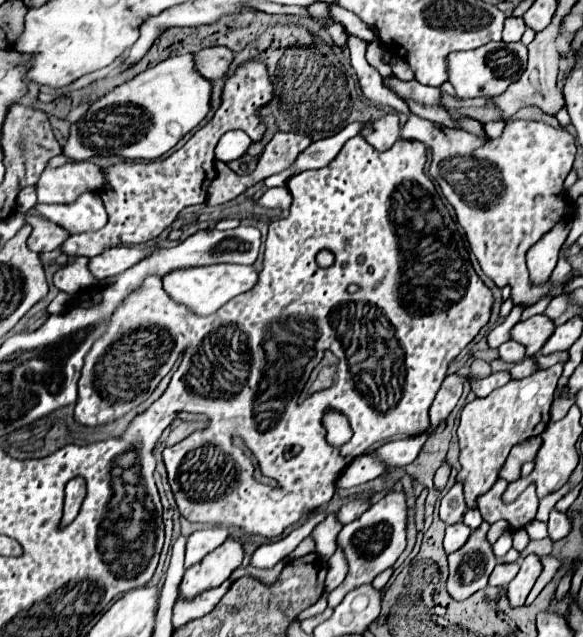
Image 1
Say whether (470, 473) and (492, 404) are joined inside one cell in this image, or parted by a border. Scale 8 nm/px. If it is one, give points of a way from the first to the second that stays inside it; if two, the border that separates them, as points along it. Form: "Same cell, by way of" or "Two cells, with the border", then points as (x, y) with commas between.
Same cell, by way of (477, 438)

